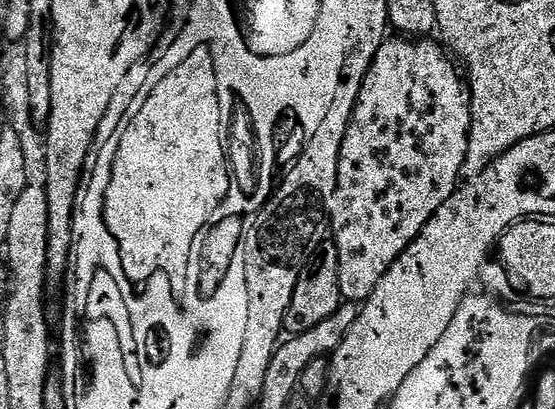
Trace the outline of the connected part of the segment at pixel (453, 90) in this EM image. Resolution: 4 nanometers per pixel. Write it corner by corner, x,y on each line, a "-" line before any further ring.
431,39
391,40
384,40
383,44
379,46
379,50
375,52
375,58
371,60
369,71
363,80
355,109
351,112
351,122
347,125
345,131
343,146
339,152
337,187
333,191
331,200
327,203
329,233
337,247
337,259
339,260
339,286
343,300
347,303
362,303
367,300
367,296
375,290
377,283
381,283
385,271
389,271
389,267
402,255
405,247
414,243
419,232
425,227
425,223
429,223
431,216
455,194
455,190
461,181
463,164
469,151
471,91
468,82
461,76
460,70
459,73
455,70
456,62
449,56
448,50
442,44
436,43
434,45
433,42
427,41

